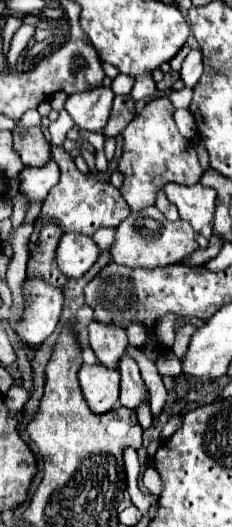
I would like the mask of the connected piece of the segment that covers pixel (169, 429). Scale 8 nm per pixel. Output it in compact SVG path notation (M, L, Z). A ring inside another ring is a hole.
M182 413L173 415L173 417L163 427L161 434L160 434L161 439L168 439L175 433L175 431L181 425L181 422L182 422L181 417L182 417Z

